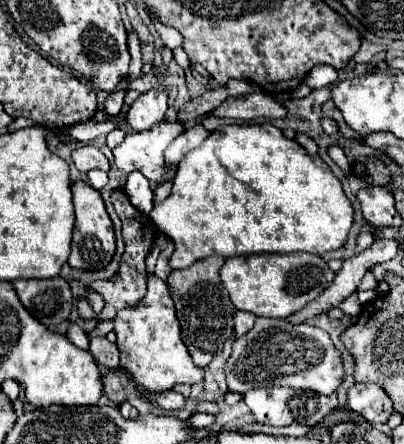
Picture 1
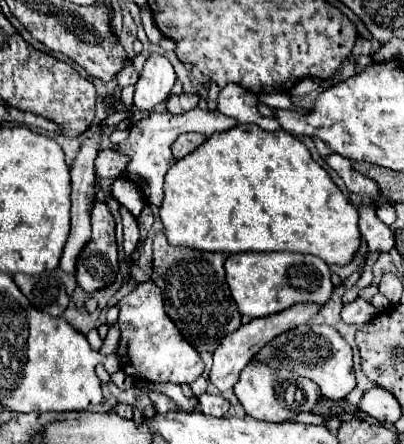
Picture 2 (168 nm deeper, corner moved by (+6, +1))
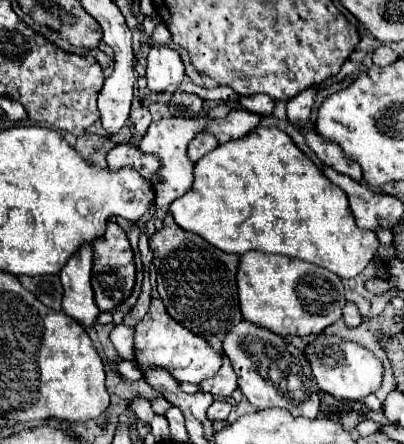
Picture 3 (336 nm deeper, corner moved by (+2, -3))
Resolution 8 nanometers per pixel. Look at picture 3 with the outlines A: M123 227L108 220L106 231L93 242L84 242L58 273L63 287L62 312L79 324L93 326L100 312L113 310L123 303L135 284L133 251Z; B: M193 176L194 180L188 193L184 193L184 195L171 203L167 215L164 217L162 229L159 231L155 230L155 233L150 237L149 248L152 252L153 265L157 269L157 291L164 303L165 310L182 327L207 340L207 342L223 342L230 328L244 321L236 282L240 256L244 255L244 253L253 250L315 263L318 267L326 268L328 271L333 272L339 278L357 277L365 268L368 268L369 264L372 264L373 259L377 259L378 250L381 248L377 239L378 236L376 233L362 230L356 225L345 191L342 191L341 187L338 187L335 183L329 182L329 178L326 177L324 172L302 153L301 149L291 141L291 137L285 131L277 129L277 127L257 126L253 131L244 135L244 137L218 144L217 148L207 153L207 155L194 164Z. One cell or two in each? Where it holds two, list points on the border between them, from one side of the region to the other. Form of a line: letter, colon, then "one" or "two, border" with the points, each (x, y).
A: two, border (92, 242), (93, 254), (90, 284), (94, 303), (99, 312)
B: two, border (167, 212), (183, 229), (199, 234), (210, 244), (225, 252), (239, 256)

